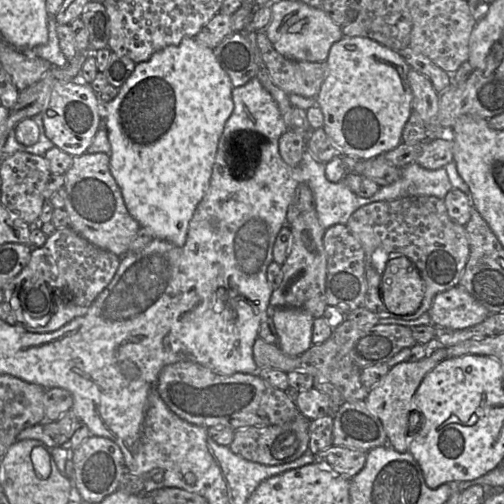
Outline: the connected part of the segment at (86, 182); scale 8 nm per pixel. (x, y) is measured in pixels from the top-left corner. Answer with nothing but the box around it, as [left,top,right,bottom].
[64,152,140,257]

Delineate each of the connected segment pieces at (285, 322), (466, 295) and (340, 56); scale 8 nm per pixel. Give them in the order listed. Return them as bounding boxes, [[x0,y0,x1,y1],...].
[[270,307,315,356],[428,286,489,329],[316,36,413,160]]

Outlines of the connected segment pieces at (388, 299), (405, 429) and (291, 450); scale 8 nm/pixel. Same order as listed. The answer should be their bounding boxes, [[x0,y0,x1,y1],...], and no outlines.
[[381,253,425,314],[366,346,448,453],[229,412,310,465]]

